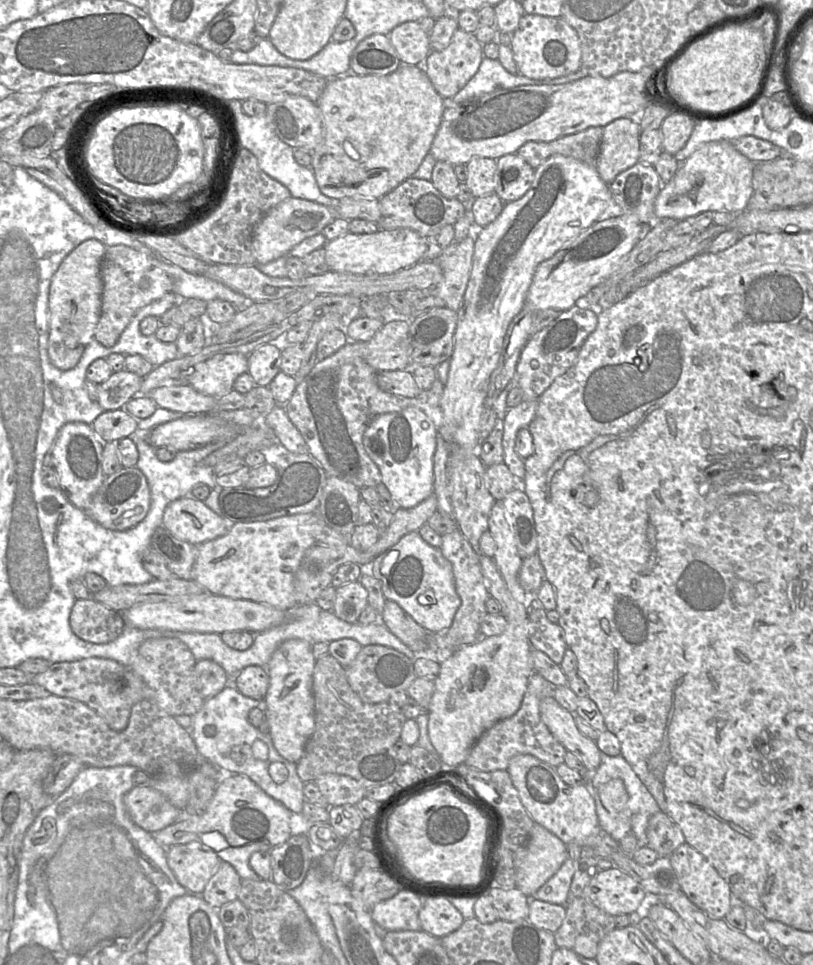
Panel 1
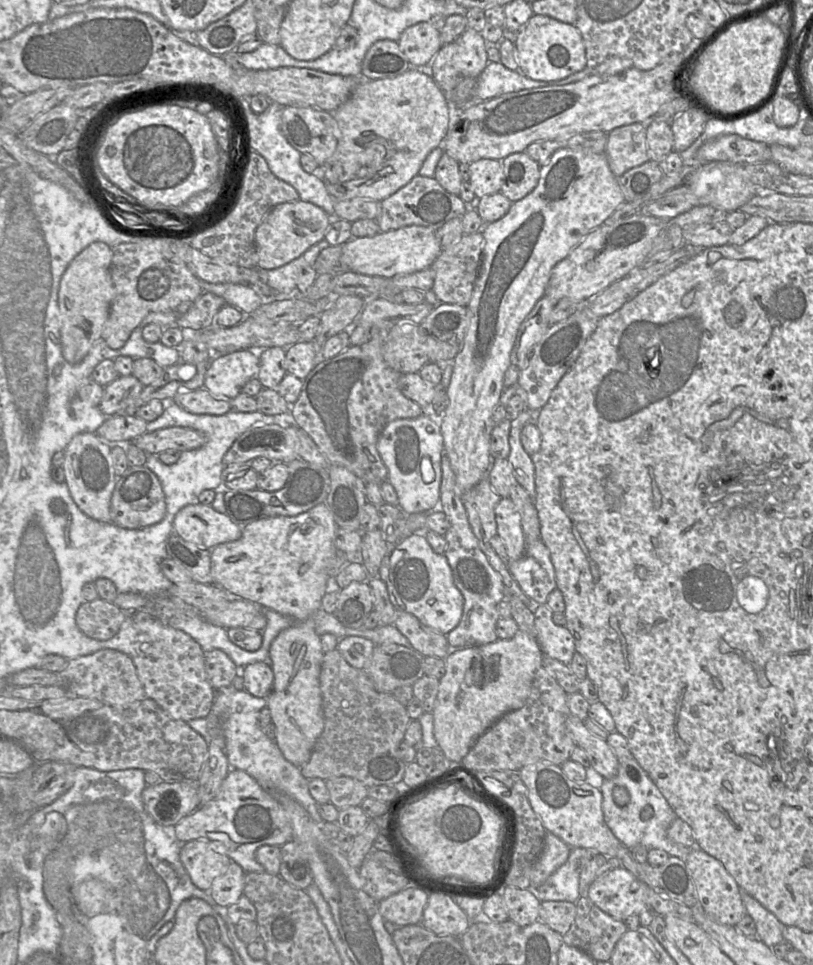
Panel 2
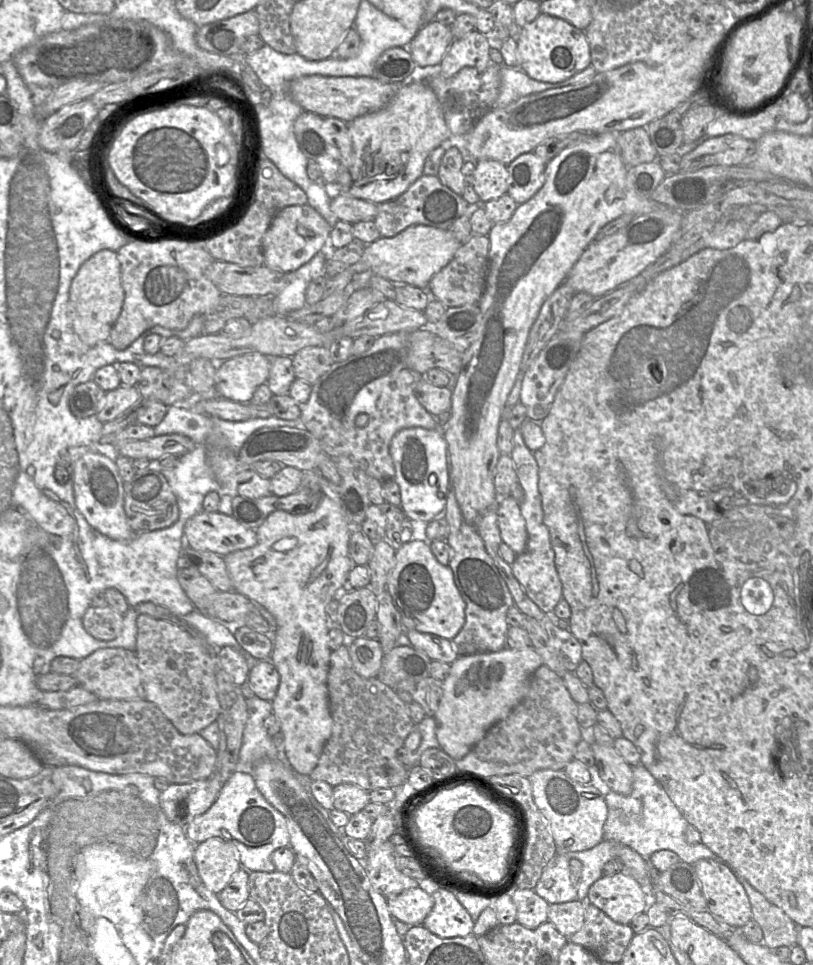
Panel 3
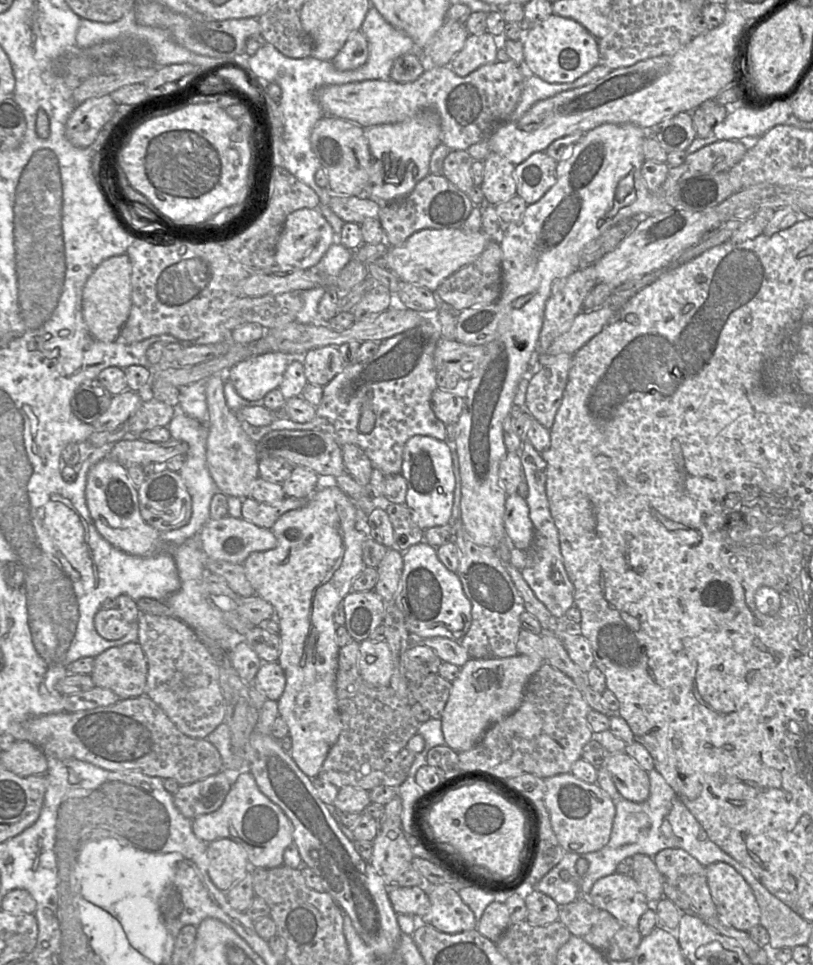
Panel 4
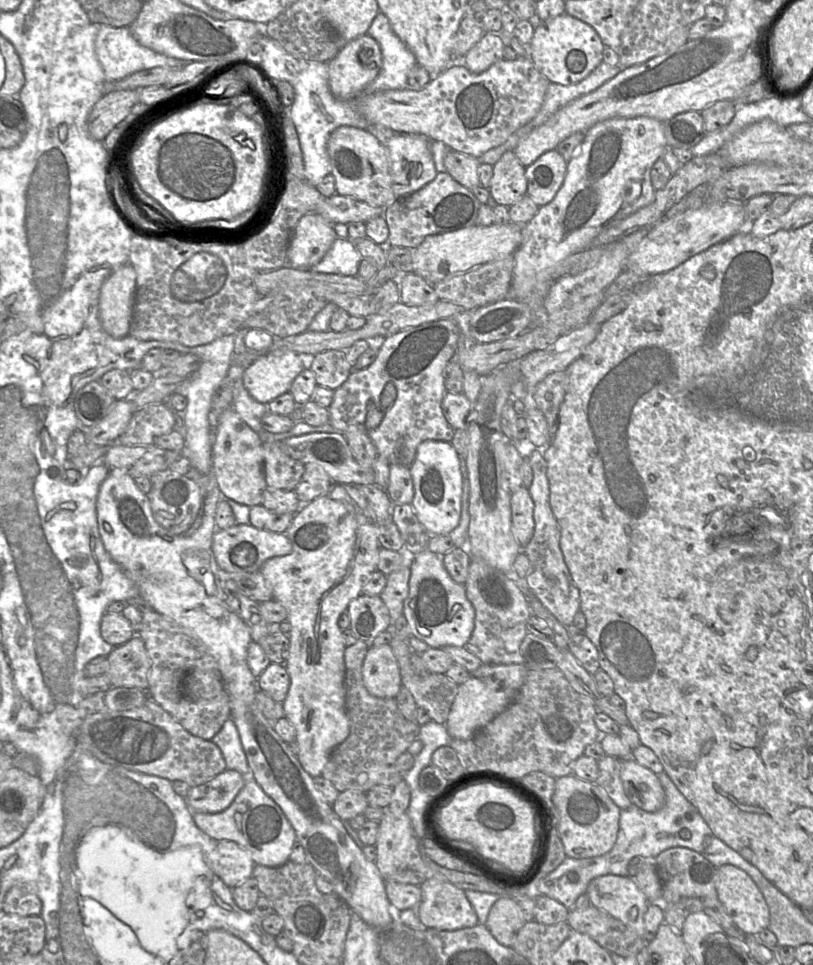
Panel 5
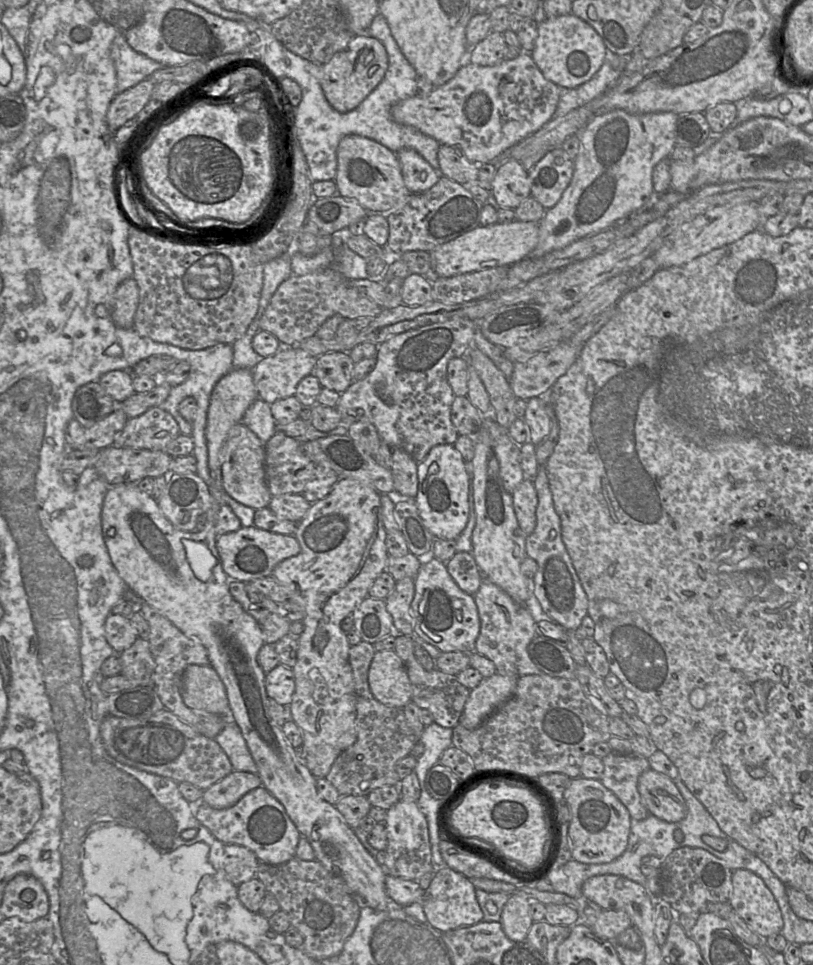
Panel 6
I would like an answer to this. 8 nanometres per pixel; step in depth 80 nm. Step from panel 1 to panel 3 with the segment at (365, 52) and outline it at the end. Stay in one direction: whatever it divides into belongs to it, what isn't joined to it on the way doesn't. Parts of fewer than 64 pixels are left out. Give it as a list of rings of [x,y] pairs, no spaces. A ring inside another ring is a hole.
[[[392,47],[378,57],[372,77],[381,82],[407,82],[416,66],[406,47]]]

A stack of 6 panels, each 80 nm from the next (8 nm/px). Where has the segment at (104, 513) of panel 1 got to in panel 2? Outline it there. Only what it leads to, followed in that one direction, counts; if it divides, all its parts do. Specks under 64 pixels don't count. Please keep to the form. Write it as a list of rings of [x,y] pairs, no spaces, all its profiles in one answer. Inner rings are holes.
[[[129,467],[117,477],[112,494],[111,523],[124,529],[141,529],[160,522],[166,515],[166,501],[158,477],[147,467]]]

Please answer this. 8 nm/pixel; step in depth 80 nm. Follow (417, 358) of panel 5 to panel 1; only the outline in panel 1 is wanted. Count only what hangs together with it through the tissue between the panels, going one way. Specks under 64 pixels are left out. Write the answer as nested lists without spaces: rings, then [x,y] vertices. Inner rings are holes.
[[[349,341],[331,356],[317,361],[307,375],[297,384],[290,400],[283,408],[294,426],[303,436],[309,454],[319,463],[327,476],[334,476],[352,483],[360,490],[383,484],[378,466],[367,455],[363,446],[363,435],[369,423],[378,415],[399,412],[408,407],[408,398],[383,391],[377,383],[375,371],[364,358],[365,342]]]

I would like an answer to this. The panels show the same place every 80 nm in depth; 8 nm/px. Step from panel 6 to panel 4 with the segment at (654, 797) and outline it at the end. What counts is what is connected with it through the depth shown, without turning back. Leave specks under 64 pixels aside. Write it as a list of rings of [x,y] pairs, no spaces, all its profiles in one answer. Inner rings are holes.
[[[606,753],[603,765],[622,798],[641,803],[650,795],[648,772],[627,753]]]

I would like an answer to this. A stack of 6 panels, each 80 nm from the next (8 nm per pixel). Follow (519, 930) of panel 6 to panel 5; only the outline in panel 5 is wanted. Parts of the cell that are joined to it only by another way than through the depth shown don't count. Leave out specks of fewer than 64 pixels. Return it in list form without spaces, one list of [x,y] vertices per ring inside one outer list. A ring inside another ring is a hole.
[[[502,897],[491,907],[485,925],[501,945],[511,947],[525,923],[524,912],[517,900]]]

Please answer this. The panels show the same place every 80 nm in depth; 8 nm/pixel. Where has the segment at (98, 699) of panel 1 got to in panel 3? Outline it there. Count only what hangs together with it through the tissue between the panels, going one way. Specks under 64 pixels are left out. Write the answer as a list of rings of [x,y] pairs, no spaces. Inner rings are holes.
[[[103,648],[80,660],[79,667],[72,676],[77,686],[97,696],[99,700],[139,700],[143,699],[141,672],[135,652],[124,648]]]

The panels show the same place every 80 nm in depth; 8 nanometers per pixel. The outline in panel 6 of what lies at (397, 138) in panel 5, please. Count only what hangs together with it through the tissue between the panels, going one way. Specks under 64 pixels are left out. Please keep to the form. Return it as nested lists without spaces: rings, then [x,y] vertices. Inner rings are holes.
[[[405,148],[396,153],[409,192],[423,193],[433,187],[440,174],[417,151]]]

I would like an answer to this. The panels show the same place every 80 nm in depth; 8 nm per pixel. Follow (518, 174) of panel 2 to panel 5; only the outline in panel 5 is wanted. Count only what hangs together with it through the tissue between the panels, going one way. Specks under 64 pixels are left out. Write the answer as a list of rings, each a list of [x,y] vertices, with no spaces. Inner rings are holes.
[[[556,150],[542,154],[525,168],[527,196],[539,207],[550,203],[561,188],[567,171],[567,161]]]

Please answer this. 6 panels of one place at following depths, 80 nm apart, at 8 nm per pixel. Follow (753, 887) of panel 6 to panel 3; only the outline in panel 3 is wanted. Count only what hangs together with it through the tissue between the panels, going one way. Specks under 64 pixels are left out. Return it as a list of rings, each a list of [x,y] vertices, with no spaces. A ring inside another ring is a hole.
[[[720,859],[693,864],[708,911],[719,921],[740,928],[753,919],[747,892],[734,871]]]

